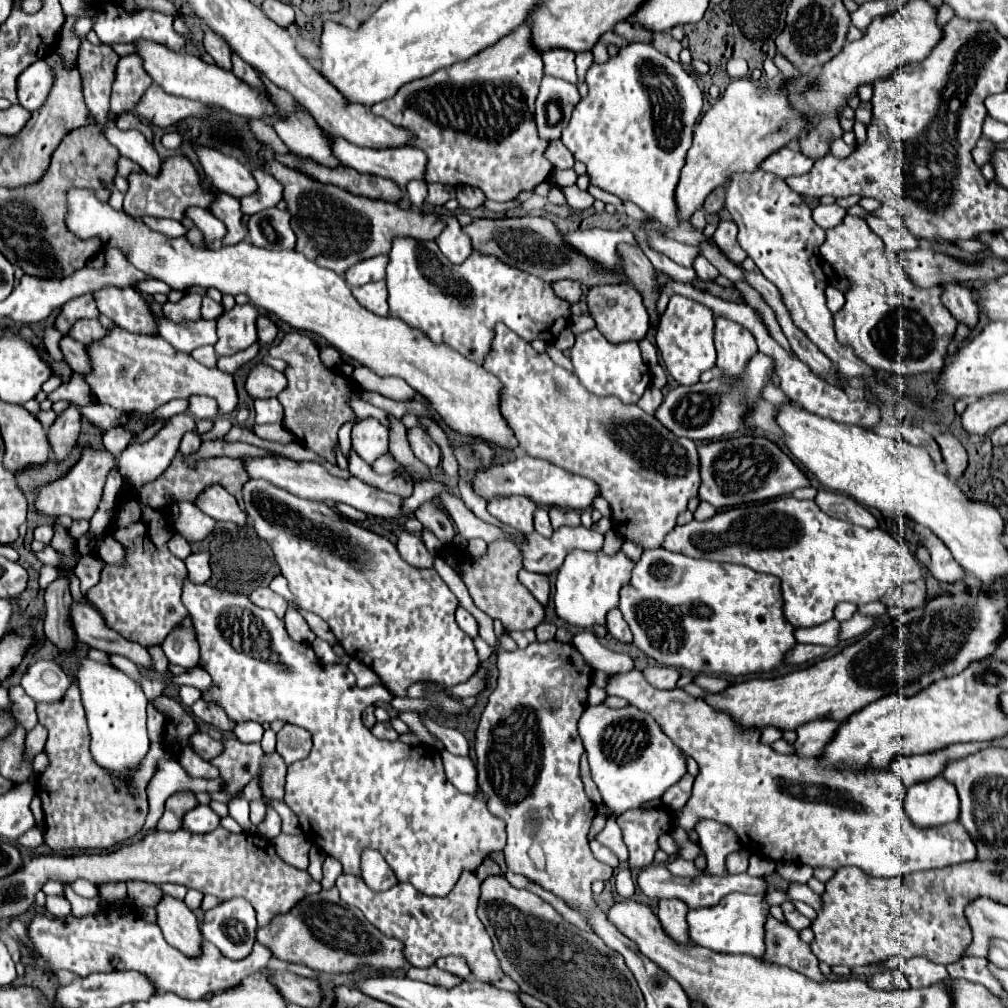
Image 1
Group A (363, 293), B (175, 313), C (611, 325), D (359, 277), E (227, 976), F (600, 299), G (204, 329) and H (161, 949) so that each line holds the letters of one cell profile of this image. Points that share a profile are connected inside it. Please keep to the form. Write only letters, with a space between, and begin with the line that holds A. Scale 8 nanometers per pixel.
A
B
C F
D
E H
G

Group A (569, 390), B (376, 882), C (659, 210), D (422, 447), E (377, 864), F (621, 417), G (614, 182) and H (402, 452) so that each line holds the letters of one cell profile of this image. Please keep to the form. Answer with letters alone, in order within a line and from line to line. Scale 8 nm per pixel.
A F
B E
C G
D
H

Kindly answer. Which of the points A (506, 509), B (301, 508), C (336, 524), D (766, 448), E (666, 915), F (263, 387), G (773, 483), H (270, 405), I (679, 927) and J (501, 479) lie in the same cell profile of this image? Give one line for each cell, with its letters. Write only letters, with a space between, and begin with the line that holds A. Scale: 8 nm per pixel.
A
B C
D G
E I
F
H
J

